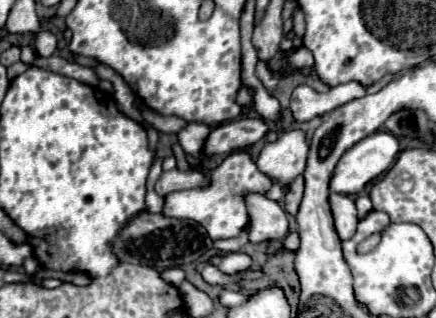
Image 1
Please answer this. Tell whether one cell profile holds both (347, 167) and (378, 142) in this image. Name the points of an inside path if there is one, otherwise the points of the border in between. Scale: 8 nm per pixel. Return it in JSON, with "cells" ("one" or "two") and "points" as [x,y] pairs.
{"cells":"one","points":[[353,157]]}

